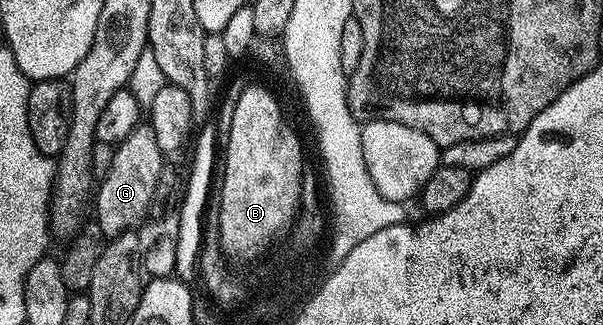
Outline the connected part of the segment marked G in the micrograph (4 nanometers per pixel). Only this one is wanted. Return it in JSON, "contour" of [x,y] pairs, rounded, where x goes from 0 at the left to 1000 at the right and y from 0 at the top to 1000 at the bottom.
{"contour":[[[234,378],[202,428],[199,446],[189,455],[189,502],[182,502],[182,526],[176,526],[172,545],[164,548],[159,594],[159,668],[158,689],[169,698],[174,732],[184,735],[199,717],[211,717],[227,702],[226,689],[244,671],[249,612],[255,603],[255,563],[262,563],[262,538],[275,517],[275,474],[262,452],[262,428],[255,415],[250,382]]]}

